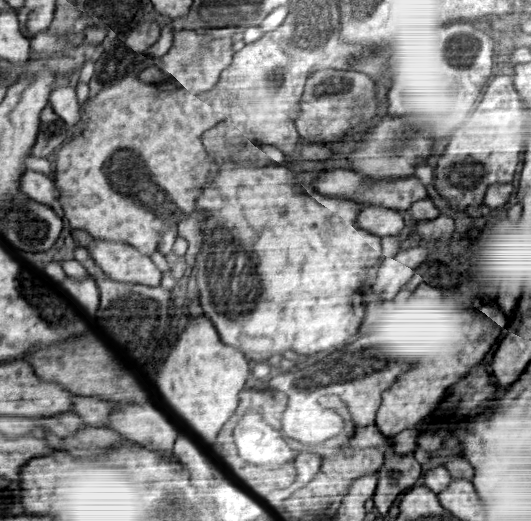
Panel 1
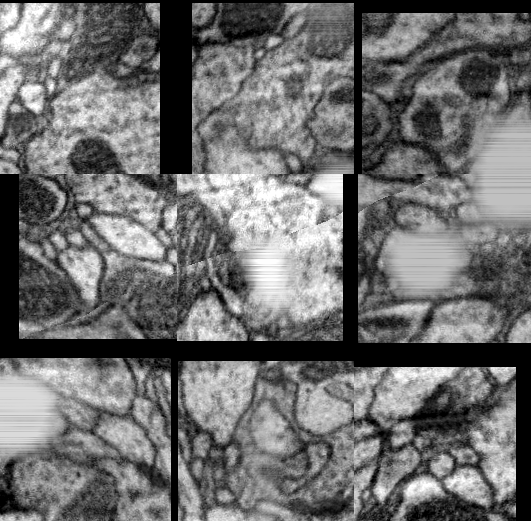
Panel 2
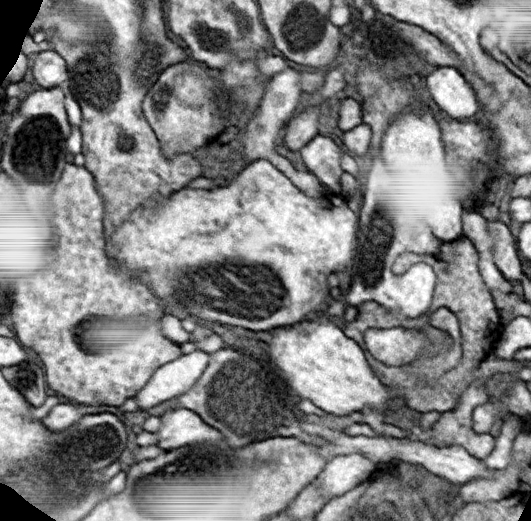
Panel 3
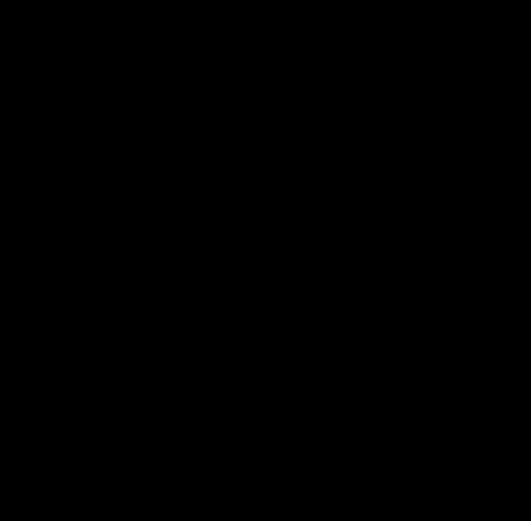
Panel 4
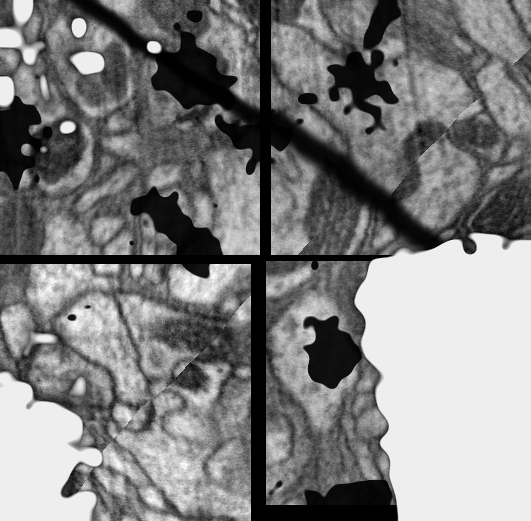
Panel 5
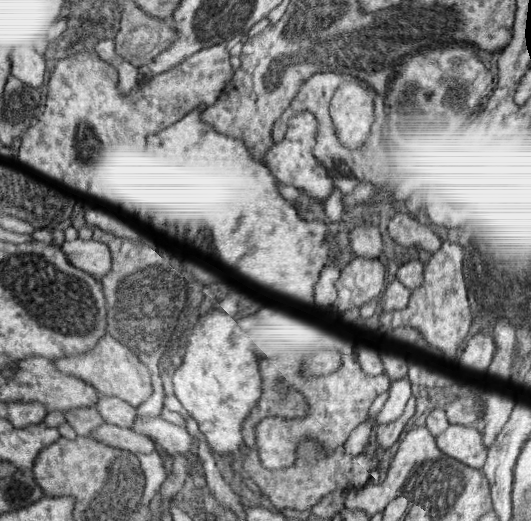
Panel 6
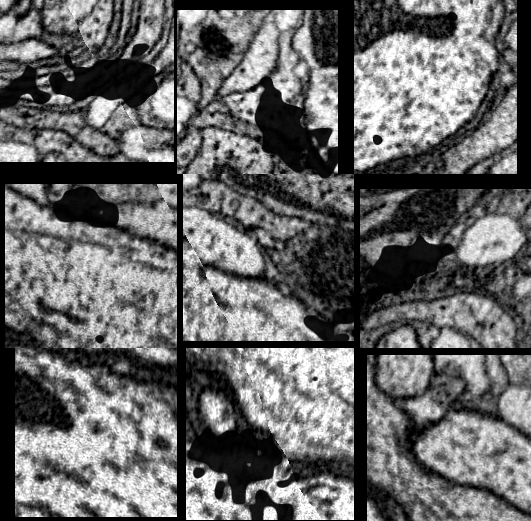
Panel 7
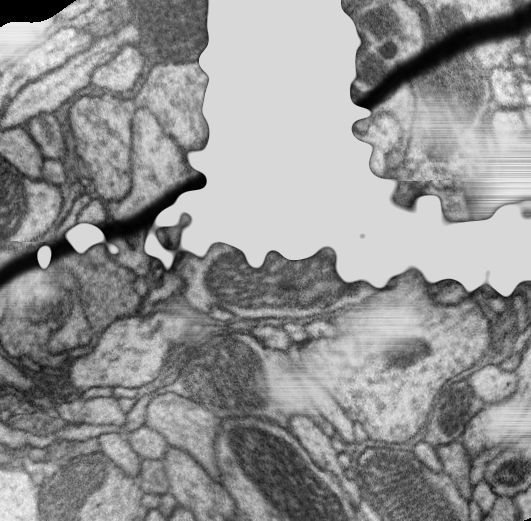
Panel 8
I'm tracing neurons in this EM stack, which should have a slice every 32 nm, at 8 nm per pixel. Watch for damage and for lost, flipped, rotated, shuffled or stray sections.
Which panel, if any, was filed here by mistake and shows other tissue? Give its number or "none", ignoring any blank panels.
7

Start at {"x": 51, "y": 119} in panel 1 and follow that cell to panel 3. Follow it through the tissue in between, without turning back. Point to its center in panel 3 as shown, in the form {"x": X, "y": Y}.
{"x": 29, "y": 378}

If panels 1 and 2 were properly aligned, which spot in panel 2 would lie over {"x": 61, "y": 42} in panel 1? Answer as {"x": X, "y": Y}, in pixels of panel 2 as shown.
{"x": 29, "y": 40}

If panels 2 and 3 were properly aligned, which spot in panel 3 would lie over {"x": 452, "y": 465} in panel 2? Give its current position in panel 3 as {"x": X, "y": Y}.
{"x": 526, "y": 203}

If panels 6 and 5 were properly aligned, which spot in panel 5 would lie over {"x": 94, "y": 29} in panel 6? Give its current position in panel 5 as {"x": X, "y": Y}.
{"x": 413, "y": 30}

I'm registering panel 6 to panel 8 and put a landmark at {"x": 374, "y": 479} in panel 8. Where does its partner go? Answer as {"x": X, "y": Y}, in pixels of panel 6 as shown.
{"x": 45, "y": 207}

